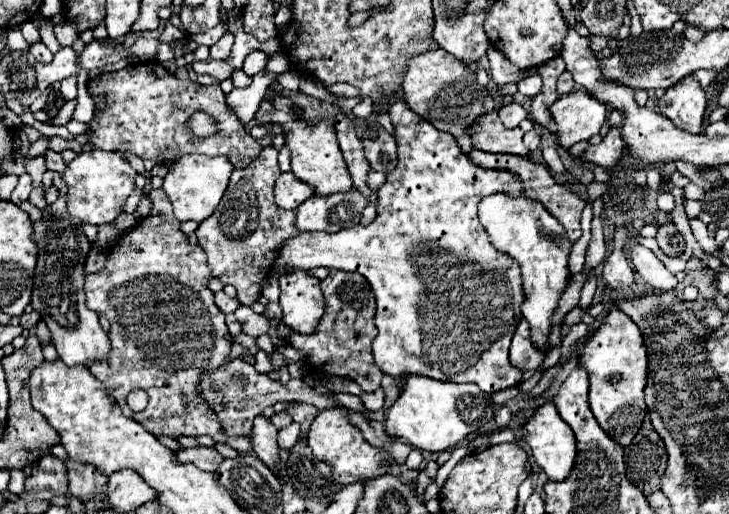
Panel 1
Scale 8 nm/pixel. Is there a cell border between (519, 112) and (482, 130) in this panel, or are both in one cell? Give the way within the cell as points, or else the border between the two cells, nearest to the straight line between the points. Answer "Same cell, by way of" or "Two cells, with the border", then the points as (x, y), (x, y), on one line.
Two cells, with the border (497, 108), (499, 119), (505, 127), (508, 127), (509, 129), (514, 129), (515, 127), (519, 126)

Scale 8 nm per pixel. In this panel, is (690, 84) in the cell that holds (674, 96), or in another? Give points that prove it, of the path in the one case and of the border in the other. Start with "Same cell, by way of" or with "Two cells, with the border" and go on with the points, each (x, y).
Same cell, by way of (684, 94)

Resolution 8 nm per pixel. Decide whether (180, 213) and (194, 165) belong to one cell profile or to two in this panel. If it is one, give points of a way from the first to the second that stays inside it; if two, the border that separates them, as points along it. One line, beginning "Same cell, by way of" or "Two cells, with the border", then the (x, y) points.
Same cell, by way of (182, 189)

